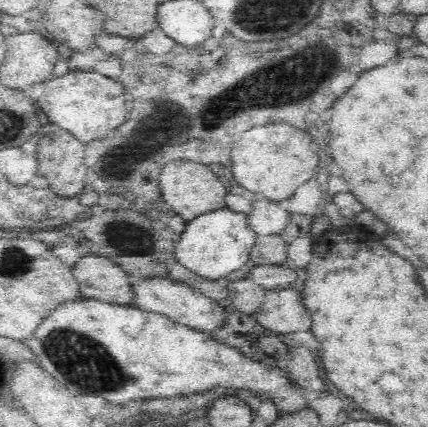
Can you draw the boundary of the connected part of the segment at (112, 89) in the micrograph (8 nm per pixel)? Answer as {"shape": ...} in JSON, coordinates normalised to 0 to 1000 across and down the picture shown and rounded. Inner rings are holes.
{"shape":[[[173,166],[150,180],[103,190],[98,199],[107,218],[89,237],[89,246],[112,269],[117,288],[131,288],[140,302],[164,307],[192,335],[248,321],[252,307],[280,297],[299,279],[290,241],[290,204],[224,166]]]}

